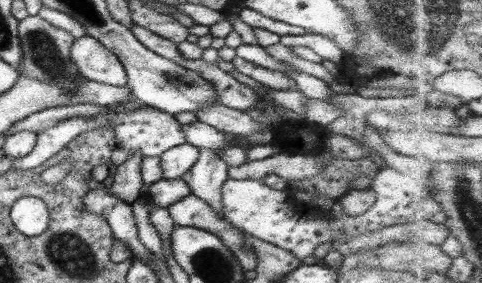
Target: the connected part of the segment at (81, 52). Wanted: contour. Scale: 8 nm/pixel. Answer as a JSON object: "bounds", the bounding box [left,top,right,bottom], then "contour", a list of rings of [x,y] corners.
{"bounds":[69,36,126,86],"contour":[[[86,36],[76,39],[69,54],[84,79],[111,86],[125,85],[126,74],[120,60],[96,39]]]}

